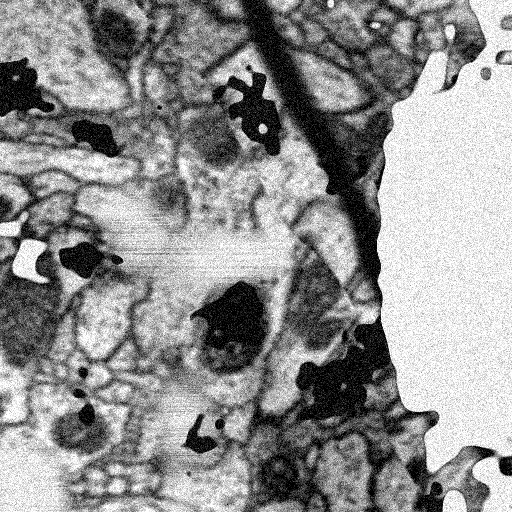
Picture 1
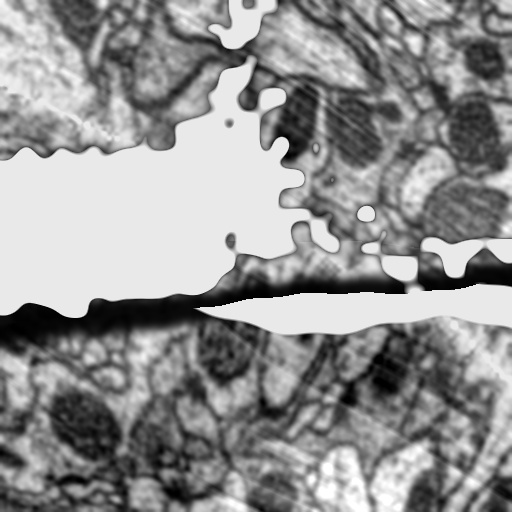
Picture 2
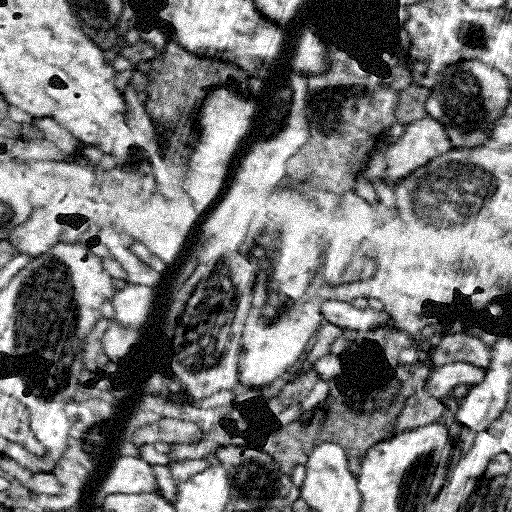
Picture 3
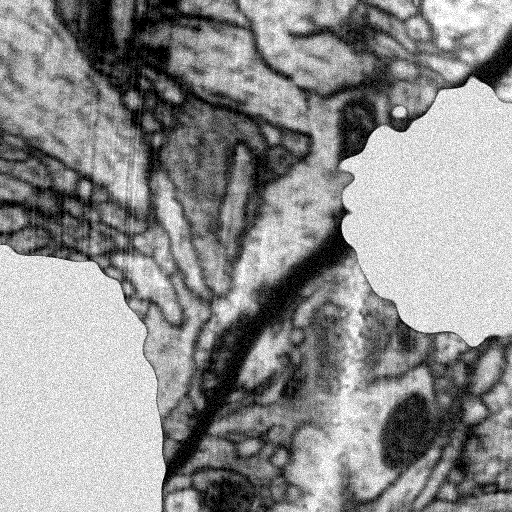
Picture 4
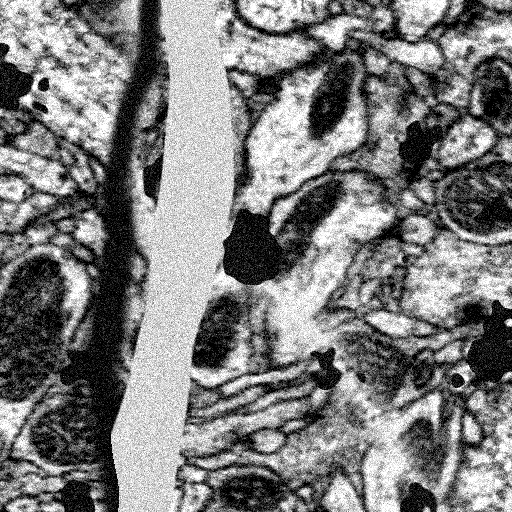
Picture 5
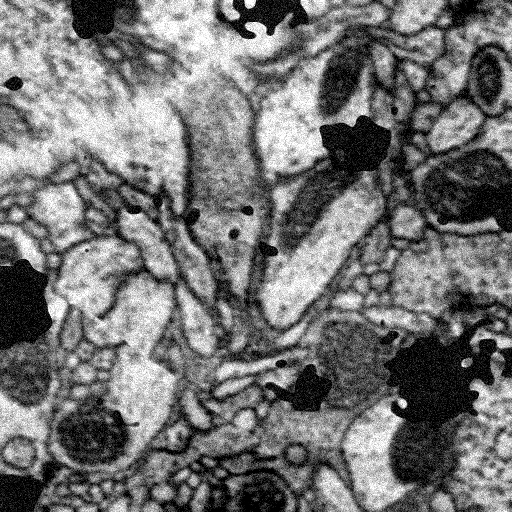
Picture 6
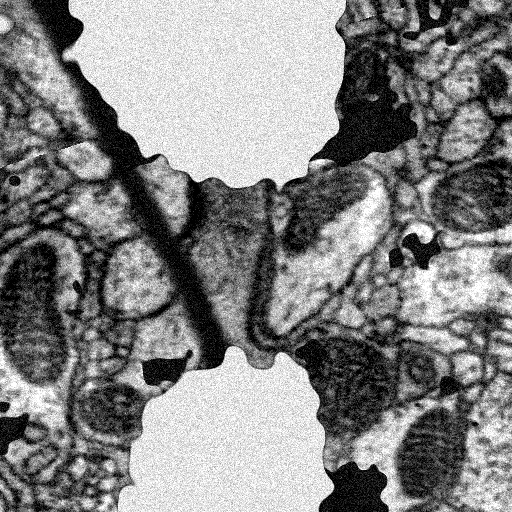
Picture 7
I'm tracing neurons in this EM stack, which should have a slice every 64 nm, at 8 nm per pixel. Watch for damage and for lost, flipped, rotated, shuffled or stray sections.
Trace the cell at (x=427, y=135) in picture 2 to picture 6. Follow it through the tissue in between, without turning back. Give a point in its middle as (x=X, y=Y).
(x=423, y=117)

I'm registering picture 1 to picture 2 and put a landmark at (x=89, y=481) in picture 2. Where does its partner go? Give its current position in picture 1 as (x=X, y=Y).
(x=84, y=481)

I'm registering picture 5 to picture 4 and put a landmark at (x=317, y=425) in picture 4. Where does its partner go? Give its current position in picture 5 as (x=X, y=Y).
(x=342, y=453)

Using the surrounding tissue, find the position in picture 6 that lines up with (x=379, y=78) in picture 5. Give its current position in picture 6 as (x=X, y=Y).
(x=380, y=70)

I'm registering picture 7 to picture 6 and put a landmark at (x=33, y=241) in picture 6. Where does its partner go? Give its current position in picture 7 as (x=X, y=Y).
(x=76, y=240)

